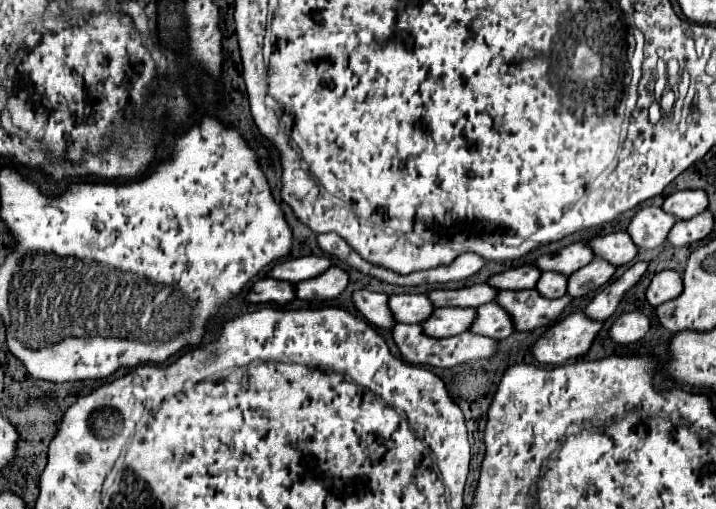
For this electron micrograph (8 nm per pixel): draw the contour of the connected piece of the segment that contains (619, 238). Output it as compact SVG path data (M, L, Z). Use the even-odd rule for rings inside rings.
M613 232L607 236L595 236L587 240L587 246L593 250L593 254L601 260L607 260L613 266L621 266L631 262L637 256L637 248L633 246L633 240L627 232Z

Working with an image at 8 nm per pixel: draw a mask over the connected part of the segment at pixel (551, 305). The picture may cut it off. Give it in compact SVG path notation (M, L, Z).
M499 290L495 302L511 316L515 330L523 332L555 322L563 308L571 302L571 296L547 300L535 290Z

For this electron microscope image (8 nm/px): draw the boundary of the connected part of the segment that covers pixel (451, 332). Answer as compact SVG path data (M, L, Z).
M445 308L445 310L433 310L433 314L421 322L423 334L429 334L429 338L447 338L461 334L469 328L469 322L473 322L475 310L465 308Z

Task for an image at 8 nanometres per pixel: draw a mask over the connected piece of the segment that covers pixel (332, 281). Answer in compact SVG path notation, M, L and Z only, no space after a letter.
M331 266L329 270L325 270L323 274L305 280L305 282L297 282L295 284L295 294L297 298L303 300L329 300L329 298L337 298L345 286L347 286L347 272L339 266Z

